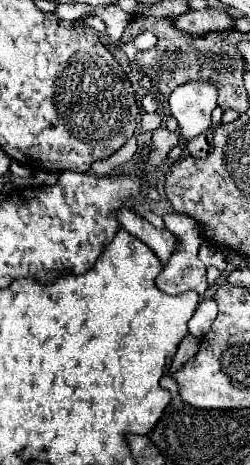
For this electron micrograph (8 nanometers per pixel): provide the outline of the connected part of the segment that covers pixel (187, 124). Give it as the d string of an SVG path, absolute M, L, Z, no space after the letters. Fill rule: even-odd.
M195 81L177 87L169 97L171 115L177 119L183 139L193 139L211 127L211 111L217 107L217 89Z

